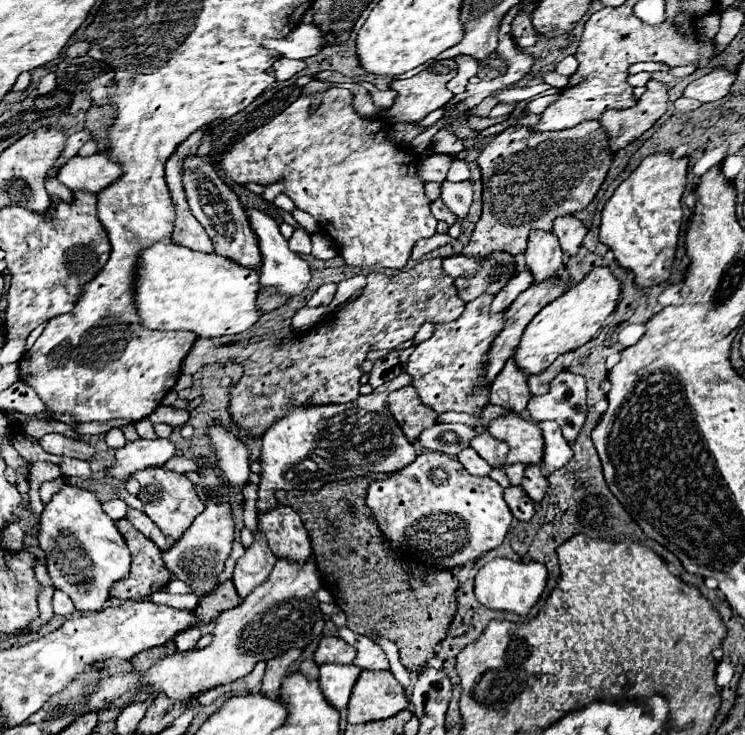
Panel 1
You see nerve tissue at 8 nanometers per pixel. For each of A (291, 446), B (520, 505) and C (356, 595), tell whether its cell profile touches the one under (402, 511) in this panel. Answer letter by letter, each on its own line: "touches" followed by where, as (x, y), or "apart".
A: touches (400, 467)
B: touches (508, 506)
C: touches (378, 526)

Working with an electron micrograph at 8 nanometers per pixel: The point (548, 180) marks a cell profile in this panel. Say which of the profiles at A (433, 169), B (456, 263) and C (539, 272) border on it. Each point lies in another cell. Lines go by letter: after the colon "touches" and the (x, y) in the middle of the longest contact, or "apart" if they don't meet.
A: apart
B: touches (470, 257)
C: touches (529, 236)

